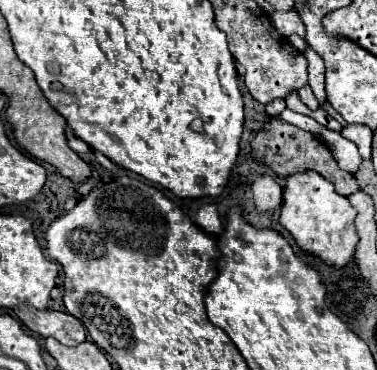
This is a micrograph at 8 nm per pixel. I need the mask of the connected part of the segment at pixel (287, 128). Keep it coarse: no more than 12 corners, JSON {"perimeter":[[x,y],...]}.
{"perimeter":[[270,118],[252,158],[286,178],[314,170],[340,196],[358,190],[314,134]]}

